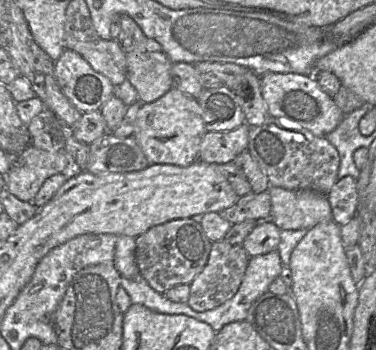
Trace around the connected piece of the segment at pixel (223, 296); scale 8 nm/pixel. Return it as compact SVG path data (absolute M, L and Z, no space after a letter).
M224 240L213 242L207 263L189 284L187 304L193 310L203 312L214 309L232 298L242 282L249 258L242 244L230 244Z

